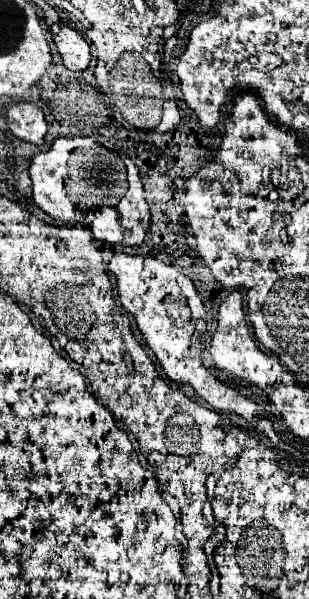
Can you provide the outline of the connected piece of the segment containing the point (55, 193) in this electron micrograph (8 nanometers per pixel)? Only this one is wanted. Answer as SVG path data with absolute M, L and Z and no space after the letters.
M58 137L54 139L52 147L48 151L40 151L32 157L30 161L30 179L34 183L34 203L40 209L52 209L54 201L70 201L64 189L64 177L68 175L68 153L72 153L72 149L76 149L76 145L80 145L80 137Z

